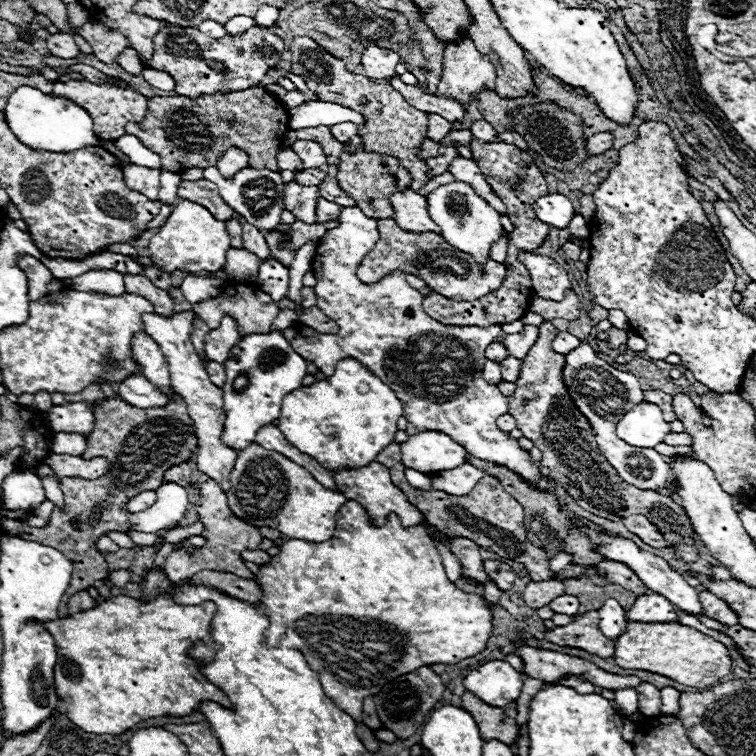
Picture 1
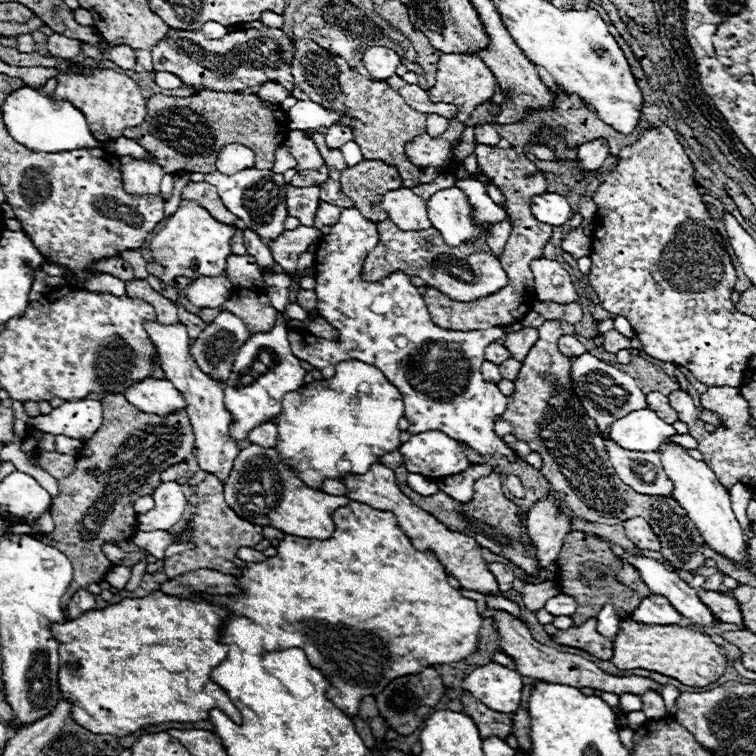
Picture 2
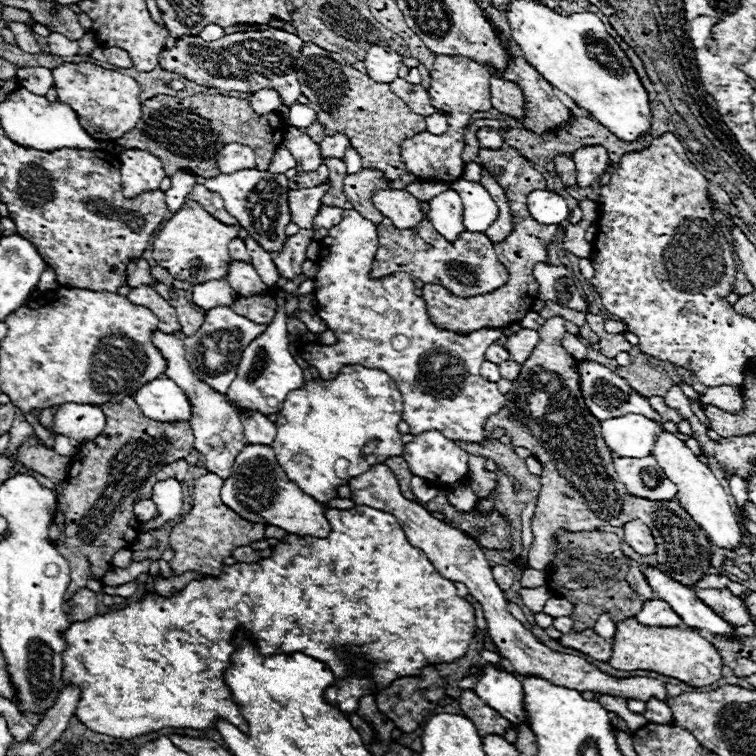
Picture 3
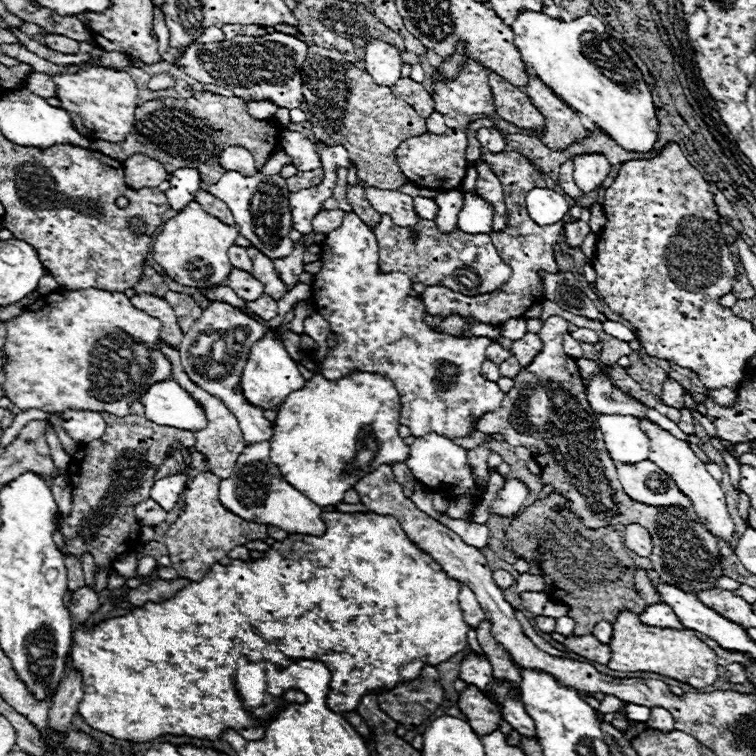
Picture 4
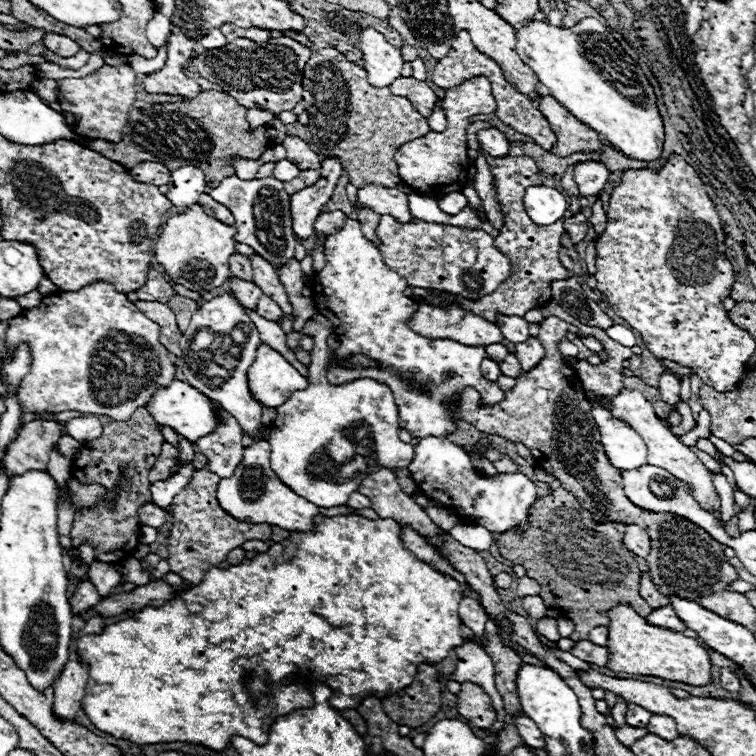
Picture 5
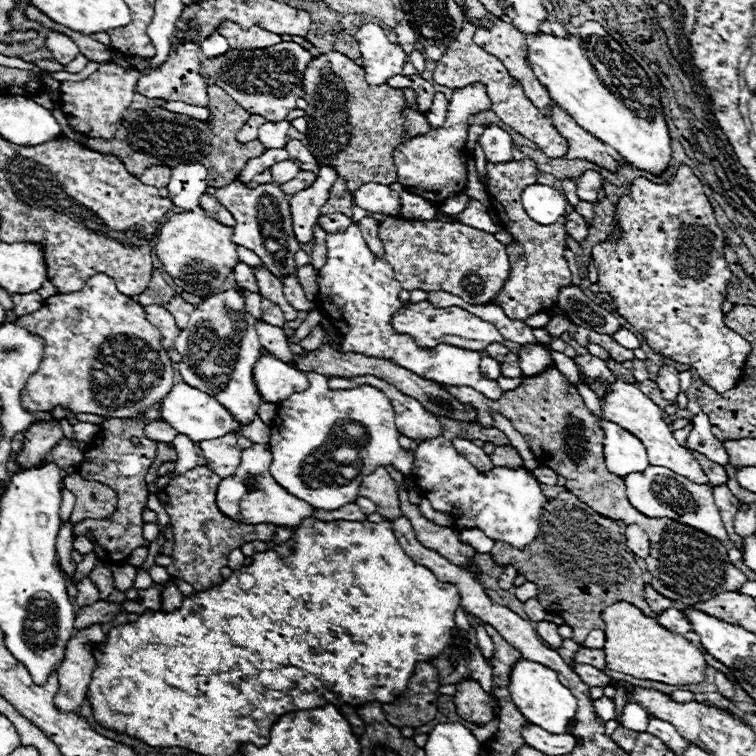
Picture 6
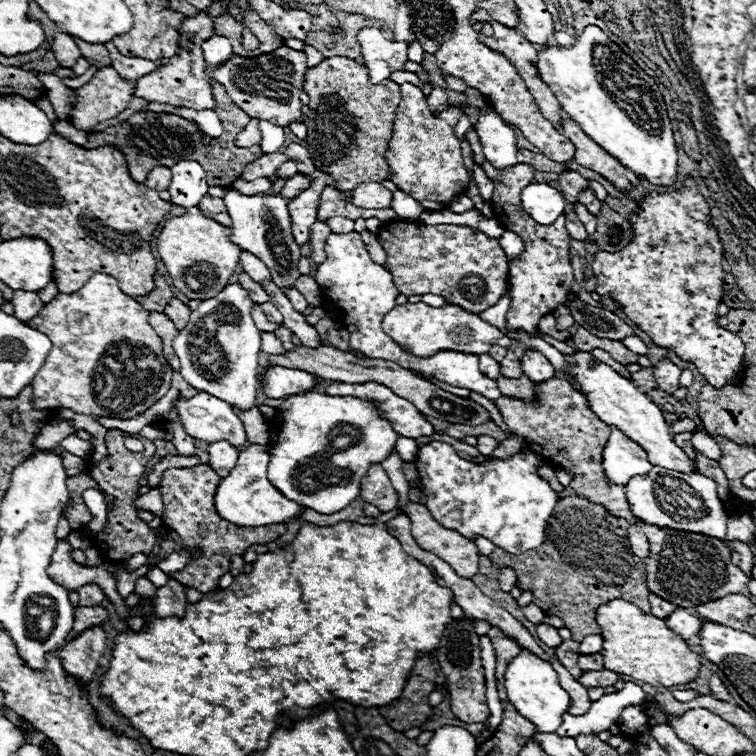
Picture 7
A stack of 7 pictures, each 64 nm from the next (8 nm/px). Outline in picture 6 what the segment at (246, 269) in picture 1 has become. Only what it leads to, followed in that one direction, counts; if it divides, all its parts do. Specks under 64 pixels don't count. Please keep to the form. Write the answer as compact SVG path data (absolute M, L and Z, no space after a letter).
M242 290L244 292L244 296L248 298L246 300L246 308L248 308L248 312L256 318L256 320L262 320L262 310L260 310L260 296L258 294L248 294L246 290Z

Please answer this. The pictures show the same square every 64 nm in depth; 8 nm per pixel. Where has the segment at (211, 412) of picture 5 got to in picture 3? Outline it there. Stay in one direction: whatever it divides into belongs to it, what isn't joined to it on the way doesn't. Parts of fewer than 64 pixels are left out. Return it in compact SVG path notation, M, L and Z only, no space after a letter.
M158 378L144 384L144 388L140 388L132 398L150 420L190 422L192 418L188 396L170 378Z

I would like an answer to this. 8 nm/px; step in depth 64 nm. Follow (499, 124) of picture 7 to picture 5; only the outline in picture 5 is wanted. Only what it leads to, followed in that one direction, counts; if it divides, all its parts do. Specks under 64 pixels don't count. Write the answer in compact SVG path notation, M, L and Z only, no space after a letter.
M498 128L480 130L478 142L480 142L480 148L490 156L508 156L510 152L510 140Z

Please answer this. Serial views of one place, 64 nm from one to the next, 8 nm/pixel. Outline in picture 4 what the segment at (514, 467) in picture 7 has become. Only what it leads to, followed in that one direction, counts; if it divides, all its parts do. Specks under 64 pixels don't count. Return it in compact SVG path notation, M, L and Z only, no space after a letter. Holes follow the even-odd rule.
M434 432L416 438L416 442L410 446L410 456L406 460L412 476L426 486L430 492L442 494L446 500L460 498L460 496L470 496L474 502L480 502L486 494L486 490L478 488L474 478L472 478L472 468L466 458L466 450L456 446L450 438L438 436ZM506 480L502 490L498 492L498 498L494 500L494 504L490 506L490 514L492 516L504 516L504 518L512 518L520 506L524 504L524 500L528 498L530 490L522 480Z

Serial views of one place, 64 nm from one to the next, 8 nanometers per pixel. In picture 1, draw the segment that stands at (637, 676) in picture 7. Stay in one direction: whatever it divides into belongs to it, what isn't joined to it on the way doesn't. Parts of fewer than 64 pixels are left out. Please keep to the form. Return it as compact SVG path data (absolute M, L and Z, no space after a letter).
M628 622L626 632L620 634L620 638L616 640L614 662L620 668L648 670L694 688L706 688L716 684L732 668L732 658L728 656L724 644L678 622L664 622L664 624Z

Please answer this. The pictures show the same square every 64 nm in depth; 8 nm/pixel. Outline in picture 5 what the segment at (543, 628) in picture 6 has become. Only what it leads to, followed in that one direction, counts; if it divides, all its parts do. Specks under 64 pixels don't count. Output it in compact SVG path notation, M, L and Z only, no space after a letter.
M542 618L540 622L536 622L536 632L540 636L544 636L546 640L550 640L550 642L558 642L560 640L560 634L558 634L554 618Z

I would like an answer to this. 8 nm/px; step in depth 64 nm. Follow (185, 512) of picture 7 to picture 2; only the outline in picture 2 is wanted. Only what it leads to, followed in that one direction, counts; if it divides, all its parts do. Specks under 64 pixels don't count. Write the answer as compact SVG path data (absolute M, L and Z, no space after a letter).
M208 474L204 482L200 482L196 486L196 496L198 496L198 504L196 504L196 514L194 518L186 524L188 530L192 530L192 536L188 538L190 542L194 542L196 546L190 552L182 552L176 554L168 560L164 560L164 574L168 578L176 578L184 572L192 572L198 568L206 568L206 570L216 570L222 574L236 574L232 560L236 558L236 550L242 546L254 546L262 540L262 526L254 526L246 520L242 520L224 500L222 494L222 482Z

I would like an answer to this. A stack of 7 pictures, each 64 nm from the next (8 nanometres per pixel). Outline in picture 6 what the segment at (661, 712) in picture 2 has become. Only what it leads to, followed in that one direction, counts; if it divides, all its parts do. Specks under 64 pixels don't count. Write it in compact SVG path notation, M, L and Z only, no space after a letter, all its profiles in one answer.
M650 718L648 732L652 736L664 740L664 744L668 744L668 748L672 748L672 752L684 752L684 748L688 748L688 744L690 744L676 732L676 728L670 722L664 722L660 718Z

